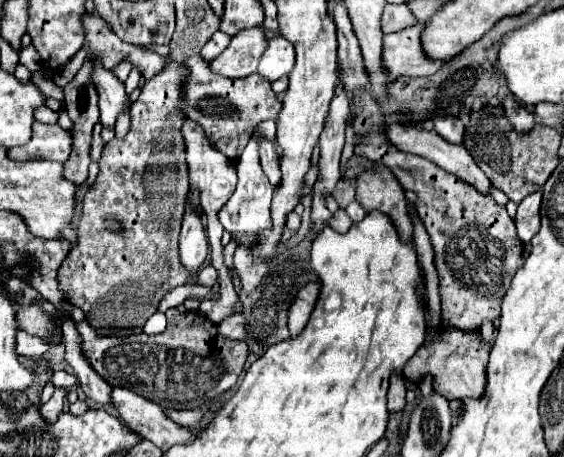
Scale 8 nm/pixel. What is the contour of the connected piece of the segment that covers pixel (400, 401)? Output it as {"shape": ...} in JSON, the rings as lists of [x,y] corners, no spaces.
{"shape":[[[392,375],[390,389],[388,389],[388,411],[404,411],[406,409],[406,397],[404,397],[404,377]]]}

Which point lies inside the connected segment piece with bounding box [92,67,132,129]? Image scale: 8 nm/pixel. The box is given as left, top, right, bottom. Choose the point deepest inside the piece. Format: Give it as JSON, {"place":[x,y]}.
{"place":[113,100]}

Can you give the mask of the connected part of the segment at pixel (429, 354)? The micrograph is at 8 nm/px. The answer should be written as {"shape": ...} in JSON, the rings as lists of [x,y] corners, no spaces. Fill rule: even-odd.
{"shape":[[[458,329],[448,331],[444,337],[436,337],[430,347],[420,347],[404,367],[404,377],[418,385],[428,373],[432,387],[446,399],[480,399],[486,391],[486,363],[490,345],[484,345],[478,333],[462,333]]]}

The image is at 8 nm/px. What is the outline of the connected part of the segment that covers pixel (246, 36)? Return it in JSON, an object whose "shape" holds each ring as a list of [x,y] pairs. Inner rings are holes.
{"shape":[[[252,27],[236,33],[230,45],[212,61],[212,69],[224,77],[240,79],[256,73],[260,55],[268,47],[264,27]]]}

